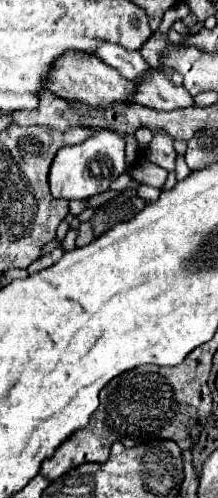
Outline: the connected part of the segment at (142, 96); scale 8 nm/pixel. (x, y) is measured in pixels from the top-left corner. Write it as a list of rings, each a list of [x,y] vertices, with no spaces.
[[[150,69],[134,95],[136,103],[156,111],[174,111],[194,105],[193,97],[182,85],[174,85],[160,69]]]

